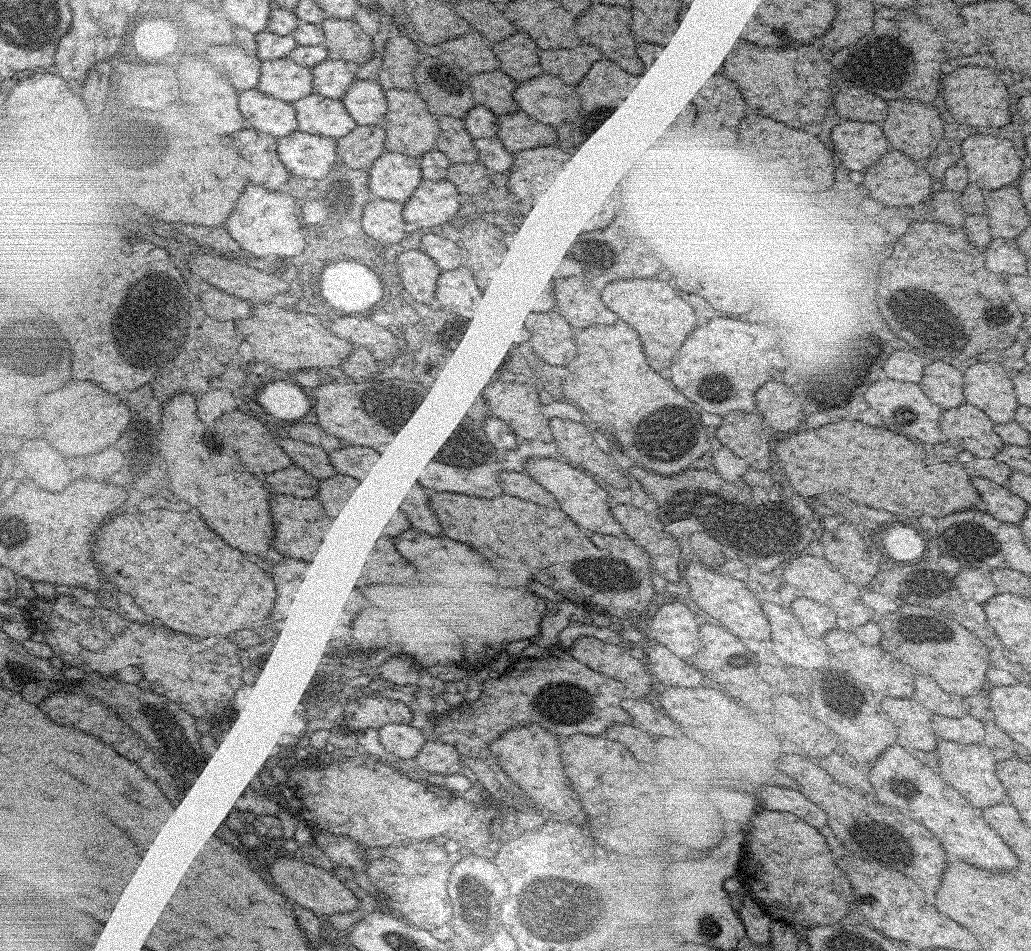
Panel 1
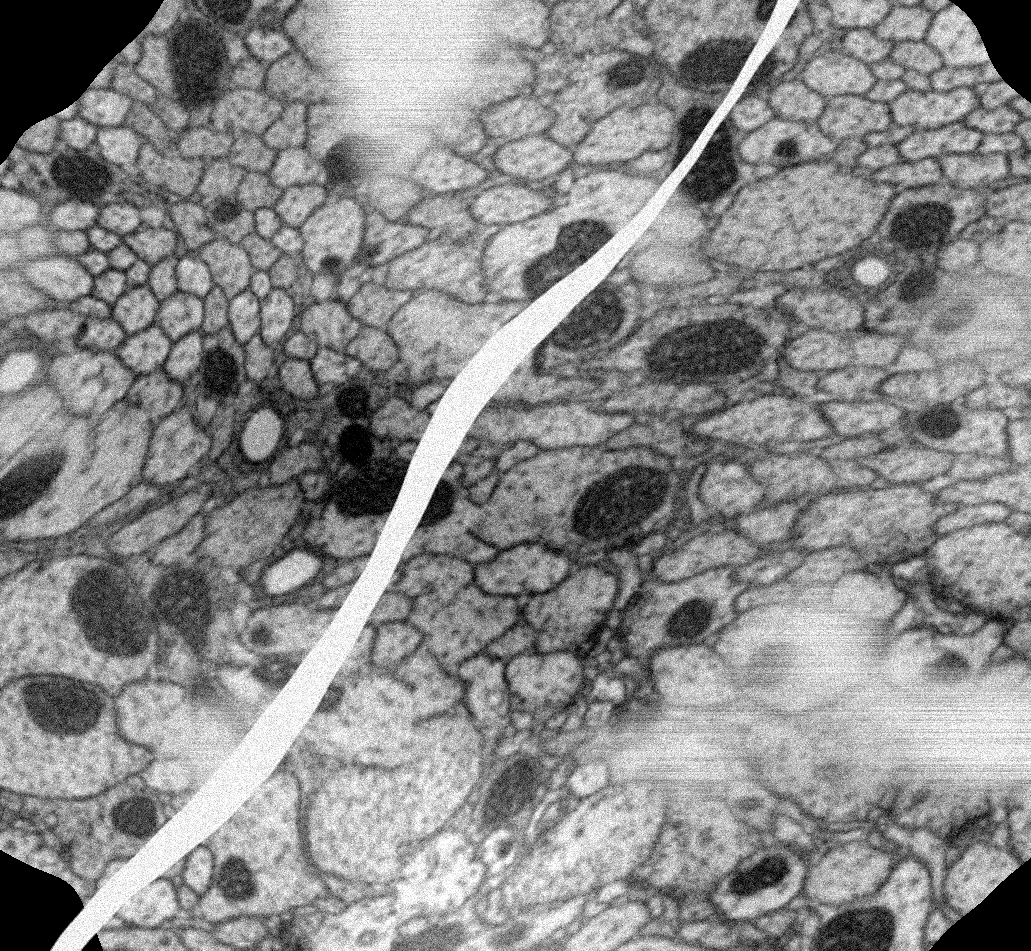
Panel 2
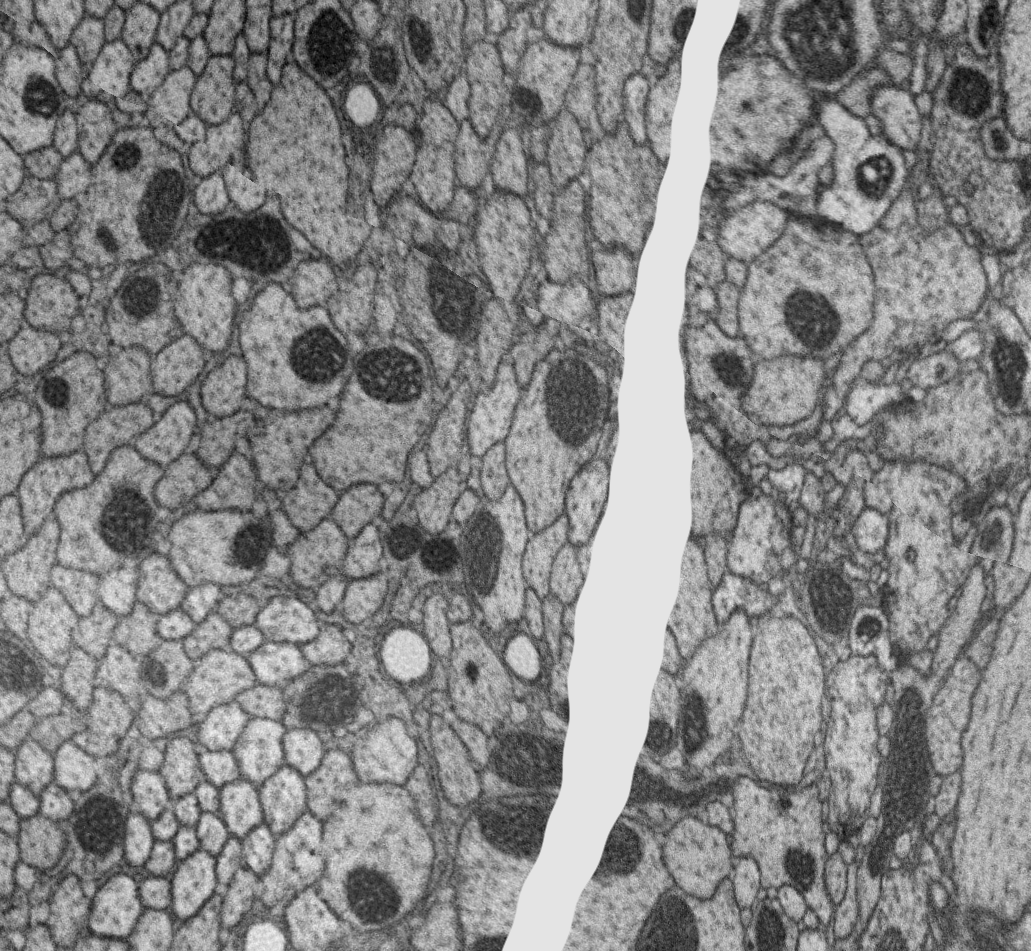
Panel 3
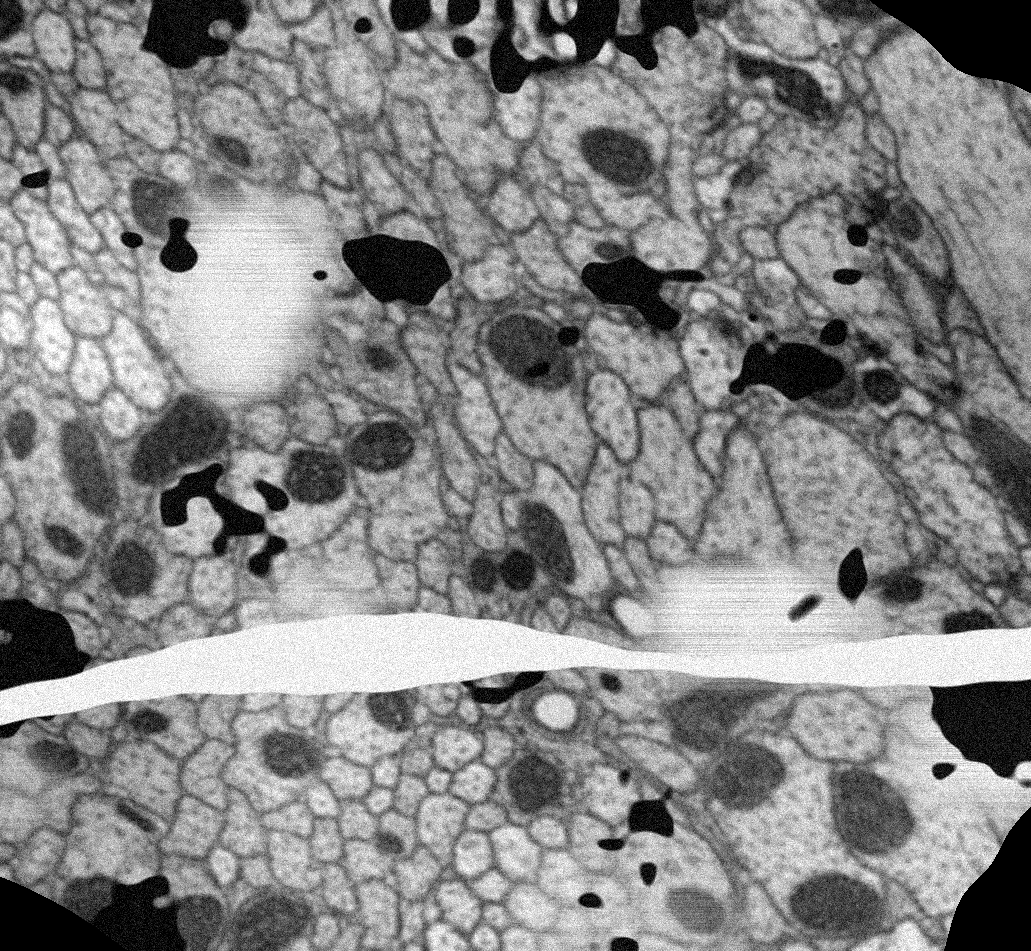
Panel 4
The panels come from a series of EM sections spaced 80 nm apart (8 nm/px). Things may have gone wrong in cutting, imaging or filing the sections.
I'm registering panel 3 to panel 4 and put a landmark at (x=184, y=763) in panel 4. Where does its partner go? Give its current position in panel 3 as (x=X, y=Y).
(x=42, y=458)

